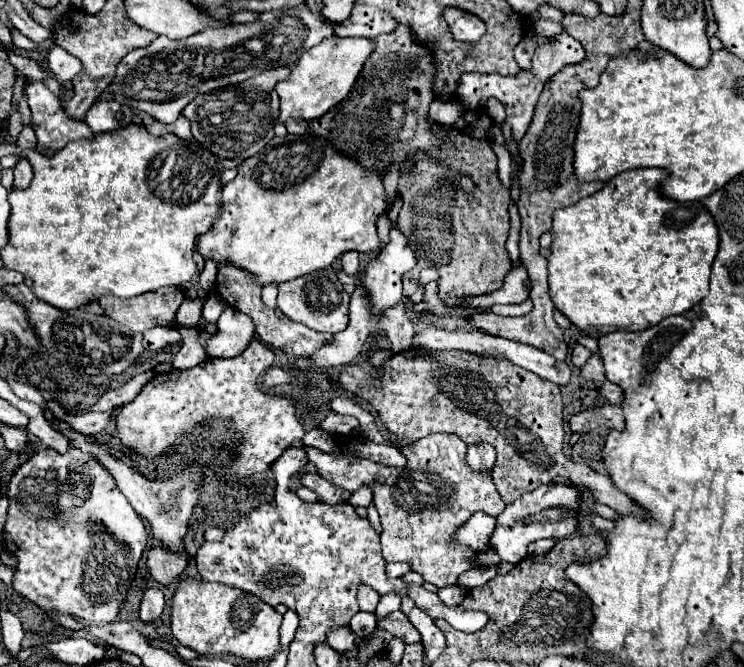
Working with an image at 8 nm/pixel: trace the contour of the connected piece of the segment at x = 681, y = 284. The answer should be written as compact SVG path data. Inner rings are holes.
M661 168L625 170L609 180L599 192L573 206L553 212L553 244L547 258L549 296L555 308L579 330L613 326L639 332L659 324L667 316L691 310L709 292L711 260L719 248L715 222L701 202L673 202L659 194L659 182L667 178Z

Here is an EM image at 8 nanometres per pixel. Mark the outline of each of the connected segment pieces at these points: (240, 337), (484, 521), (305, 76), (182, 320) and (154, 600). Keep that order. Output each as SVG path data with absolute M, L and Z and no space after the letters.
M229 306L221 312L217 320L217 328L219 328L217 334L211 336L205 346L207 356L215 356L215 358L239 356L255 336L253 320L247 314Z
M479 512L467 524L463 524L463 528L459 528L459 532L455 532L455 536L461 536L461 544L467 544L467 546L475 548L477 552L483 552L489 548L489 540L495 532L495 526L497 526L495 516L487 516L483 512Z
M333 34L331 38L325 38L321 44L303 52L299 62L291 68L289 78L281 80L275 86L281 98L281 122L285 122L287 118L315 120L321 118L331 106L339 104L349 94L359 72L363 70L365 60L371 56L373 50L375 42L369 38L341 38Z
M185 298L177 312L177 322L181 326L195 326L201 320L201 308L205 298Z
M145 588L141 608L139 608L139 618L143 622L153 622L159 618L159 614L165 608L165 598L159 588Z

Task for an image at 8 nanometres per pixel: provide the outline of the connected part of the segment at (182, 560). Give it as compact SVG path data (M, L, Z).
M157 544L149 550L147 556L147 568L151 572L151 576L155 578L155 582L167 586L171 584L189 564L187 556L179 556L179 552L173 552L171 548Z

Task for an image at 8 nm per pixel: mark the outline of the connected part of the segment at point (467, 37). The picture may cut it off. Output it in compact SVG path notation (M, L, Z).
M445 8L443 16L449 22L451 32L453 32L453 36L457 40L477 42L485 34L485 24L477 16L469 14L469 12L463 12L459 8Z

